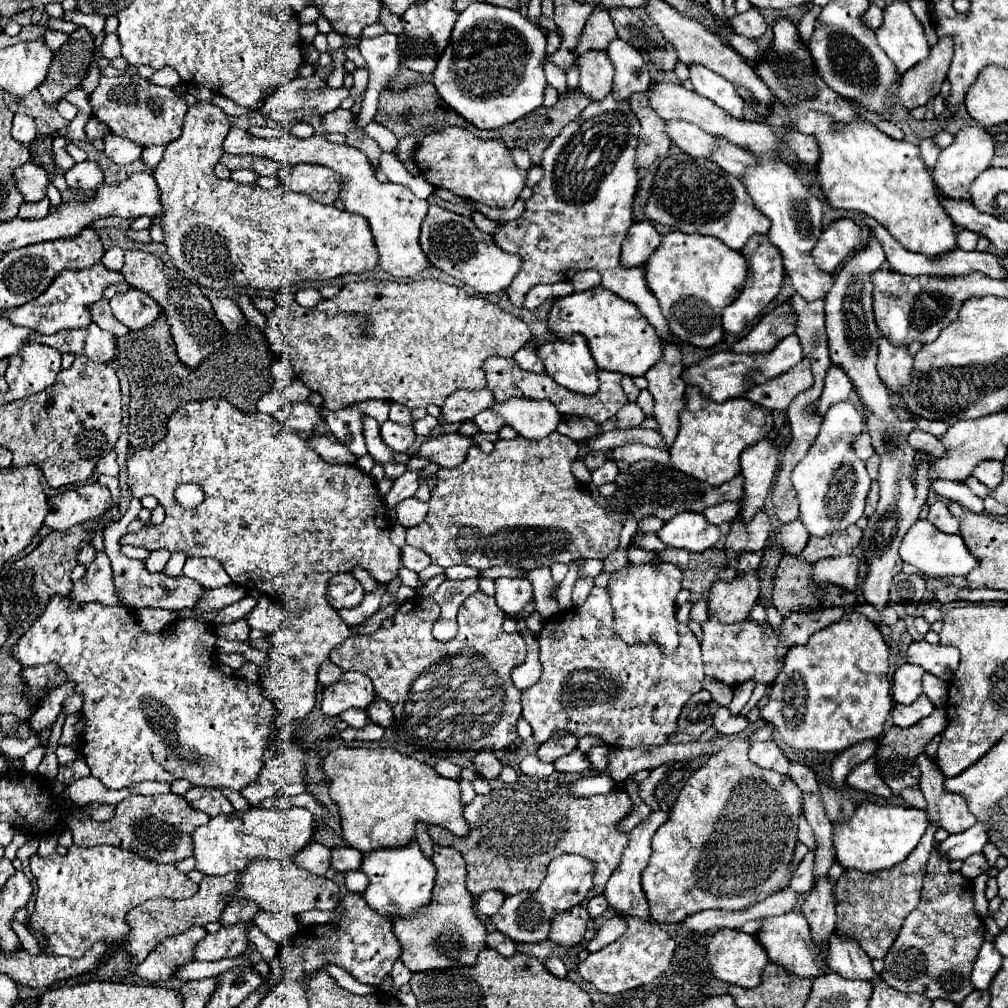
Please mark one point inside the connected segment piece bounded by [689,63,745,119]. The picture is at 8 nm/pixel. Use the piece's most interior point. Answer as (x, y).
(706, 83)

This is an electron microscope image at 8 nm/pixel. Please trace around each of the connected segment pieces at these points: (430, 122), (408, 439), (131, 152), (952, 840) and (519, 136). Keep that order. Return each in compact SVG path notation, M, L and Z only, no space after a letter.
M421 83L421 85L411 85L405 93L397 95L393 93L391 89L381 93L381 99L379 99L379 111L377 111L377 123L385 125L387 129L391 129L397 137L405 135L405 133L411 133L411 131L419 131L423 127L435 127L435 129L441 129L441 127L447 127L447 125L459 125L459 127L465 127L465 129L471 129L473 133L473 125L467 123L465 119L461 119L459 113L455 113L449 105L445 105L445 101L441 101L437 89L433 83Z
M385 421L381 425L381 439L385 441L385 445L389 445L393 451L405 453L405 449L415 441L415 431L413 431L413 423L409 425L399 425L393 421Z
M107 135L103 151L115 163L127 165L127 163L133 163L133 161L137 161L141 157L143 147L137 145L137 143L133 143L133 141L129 141L129 139L121 139L117 135Z
M975 823L971 829L963 831L963 833L949 835L943 843L939 843L939 853L943 857L947 857L949 861L955 861L955 859L965 861L969 855L981 853L985 843L987 843L985 825Z
M575 89L575 91L567 91L565 97L559 97L559 101L553 105L553 107L541 107L541 109L535 109L533 113L529 113L529 117L521 117L521 121L513 121L513 125L505 127L503 131L481 131L479 129L479 137L503 137L509 145L509 149L513 147L523 147L529 151L531 159L535 165L541 165L541 155L543 151L551 145L551 141L557 137L557 133L561 133L561 129L573 121L587 105L589 105L589 97L585 97L581 93L581 89Z

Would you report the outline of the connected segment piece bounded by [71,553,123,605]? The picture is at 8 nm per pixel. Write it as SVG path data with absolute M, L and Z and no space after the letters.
M97 553L93 565L87 565L87 577L83 581L75 581L71 597L85 601L101 601L105 605L123 605L117 597L111 561L105 553Z

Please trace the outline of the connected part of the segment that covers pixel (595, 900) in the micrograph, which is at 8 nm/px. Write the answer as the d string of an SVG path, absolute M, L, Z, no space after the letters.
M595 895L589 899L587 903L587 911L589 915L595 919L595 917L601 917L605 911L607 911L607 899L603 895Z

